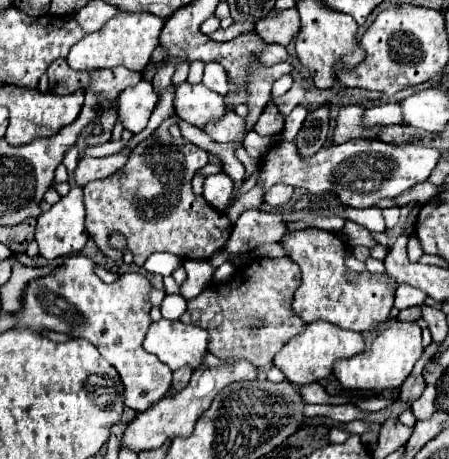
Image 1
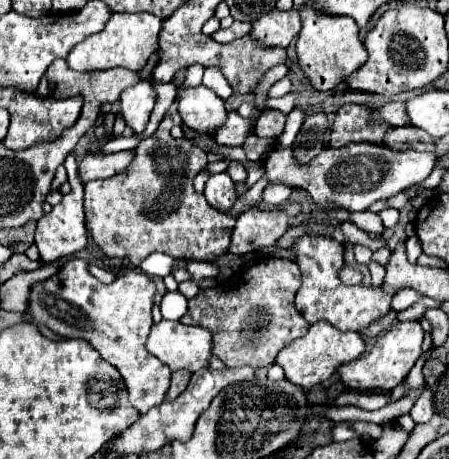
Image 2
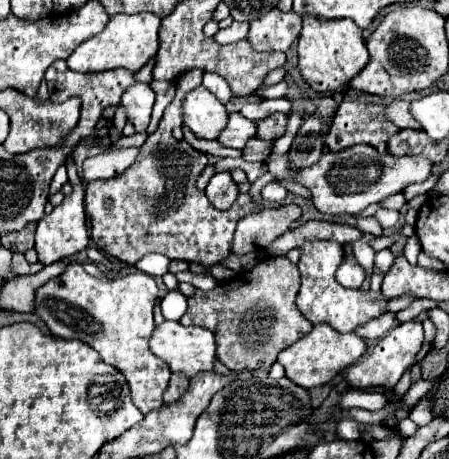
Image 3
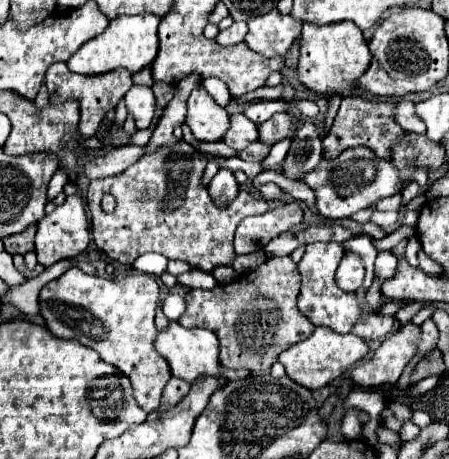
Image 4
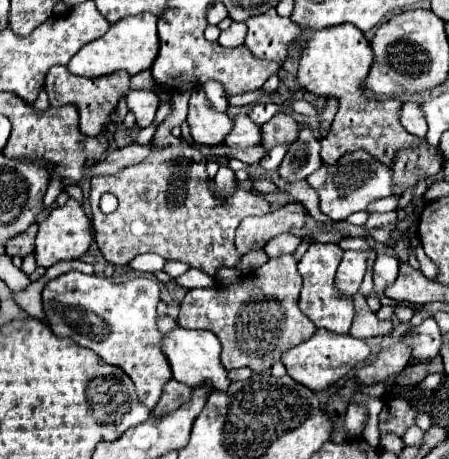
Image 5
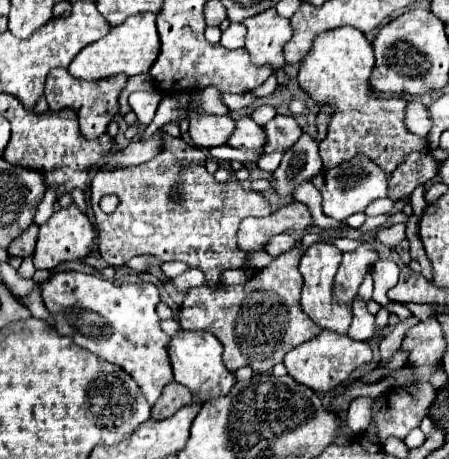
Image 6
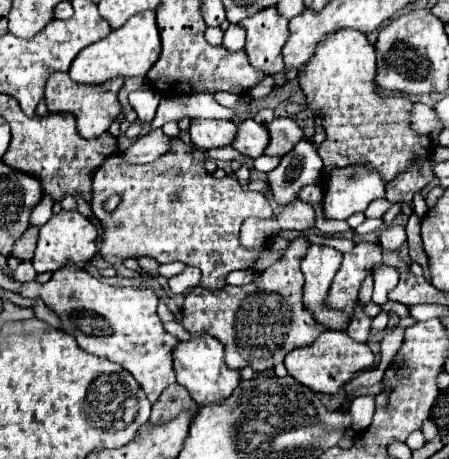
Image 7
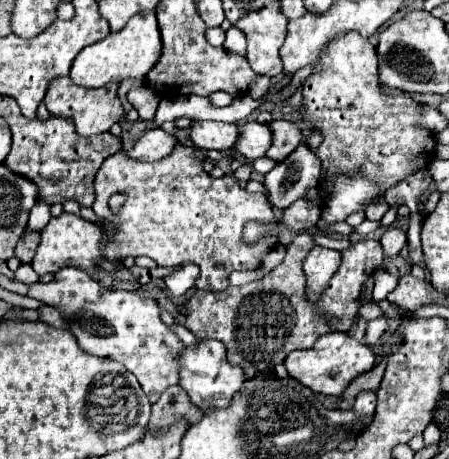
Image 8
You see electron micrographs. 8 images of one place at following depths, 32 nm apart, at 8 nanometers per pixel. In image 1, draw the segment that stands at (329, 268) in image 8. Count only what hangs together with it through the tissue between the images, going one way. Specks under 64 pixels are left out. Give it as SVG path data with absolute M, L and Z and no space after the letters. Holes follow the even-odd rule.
M306 228L296 230L282 240L282 248L302 270L302 286L294 294L292 308L304 322L310 324L314 320L326 320L344 330L364 332L388 320L394 302L392 280L388 280L386 274L382 278L376 278L370 272L362 272L362 278L358 282L348 282L344 278L344 272L348 270L344 264L346 244L340 238L326 230Z

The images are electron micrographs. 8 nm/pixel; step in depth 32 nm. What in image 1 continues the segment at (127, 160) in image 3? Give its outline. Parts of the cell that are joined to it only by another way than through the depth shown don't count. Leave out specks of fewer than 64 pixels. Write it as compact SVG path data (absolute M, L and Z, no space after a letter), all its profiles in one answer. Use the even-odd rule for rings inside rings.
M122 152L104 156L104 158L86 156L78 162L74 178L80 186L86 186L88 182L92 182L96 178L104 178L104 176L110 176L112 172L118 172L126 162L128 162L128 154L122 154Z

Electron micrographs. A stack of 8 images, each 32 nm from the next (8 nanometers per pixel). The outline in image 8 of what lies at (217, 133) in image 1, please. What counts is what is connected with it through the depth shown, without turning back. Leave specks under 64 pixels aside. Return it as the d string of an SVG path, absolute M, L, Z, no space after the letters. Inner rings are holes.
M248 122L244 124L234 149L250 161L254 161L264 156L270 146L272 146L272 130L266 124Z

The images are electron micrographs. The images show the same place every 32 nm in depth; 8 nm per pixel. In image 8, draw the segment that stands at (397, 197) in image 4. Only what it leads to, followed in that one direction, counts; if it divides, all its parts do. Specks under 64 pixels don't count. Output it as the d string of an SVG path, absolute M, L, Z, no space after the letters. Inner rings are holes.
M380 198L380 200L374 200L374 202L370 202L368 208L366 208L366 218L378 222L378 220L388 212L388 208L390 208L390 206L388 206L382 198Z

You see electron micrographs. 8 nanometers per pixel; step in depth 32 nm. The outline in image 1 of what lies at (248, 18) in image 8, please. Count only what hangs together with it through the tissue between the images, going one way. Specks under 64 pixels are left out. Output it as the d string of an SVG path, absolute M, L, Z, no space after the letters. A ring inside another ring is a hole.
M296 8L282 10L276 16L260 18L254 26L254 34L258 34L266 44L282 44L288 46L300 30L300 16Z

